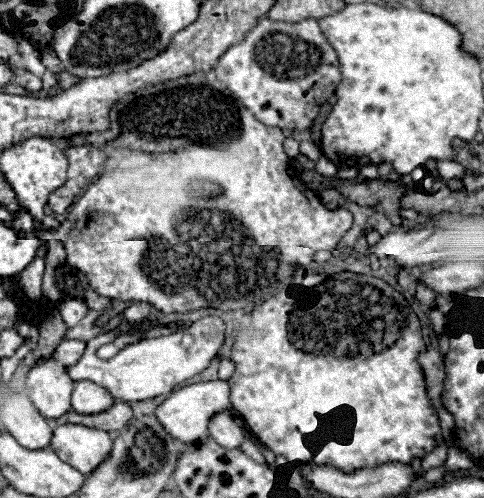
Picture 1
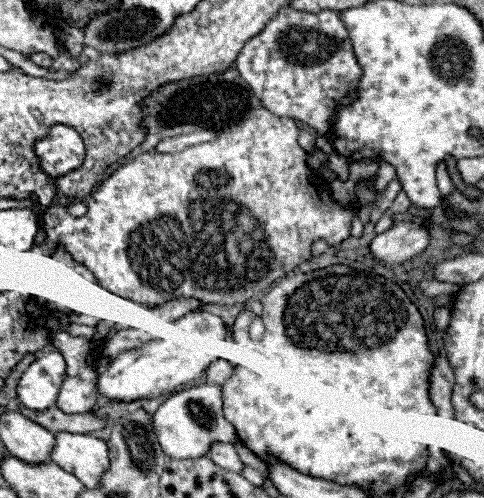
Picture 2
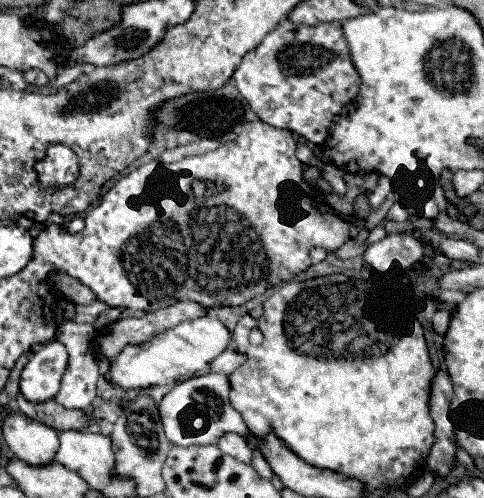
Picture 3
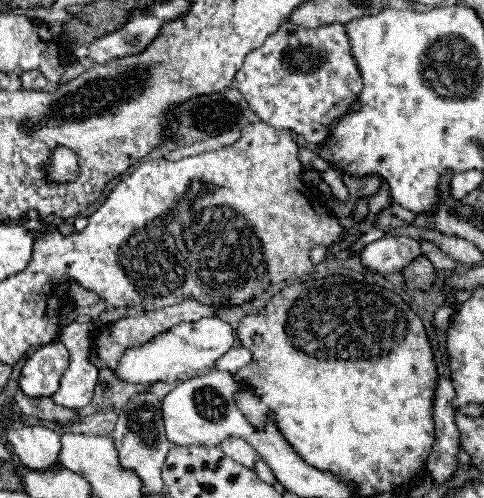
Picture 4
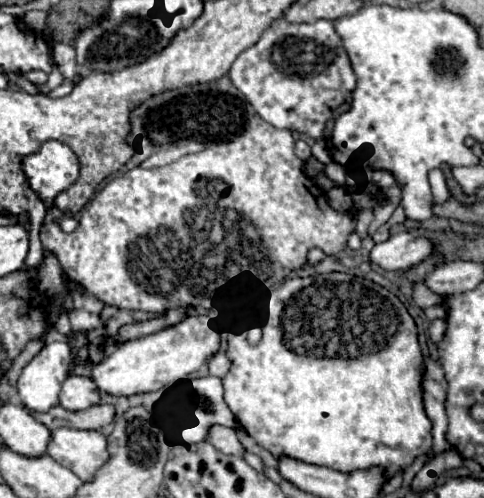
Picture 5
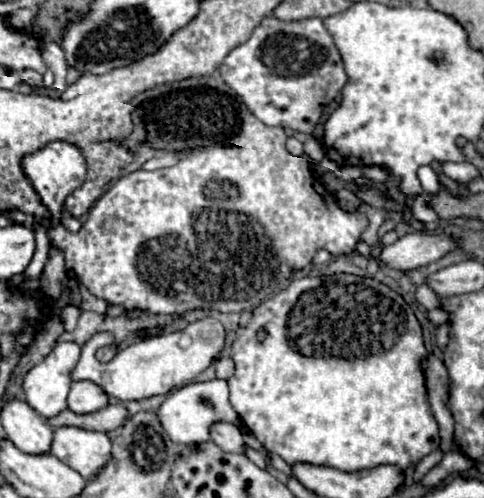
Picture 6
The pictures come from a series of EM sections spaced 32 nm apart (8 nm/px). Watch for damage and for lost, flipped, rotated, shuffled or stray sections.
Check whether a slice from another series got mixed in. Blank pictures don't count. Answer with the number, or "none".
none

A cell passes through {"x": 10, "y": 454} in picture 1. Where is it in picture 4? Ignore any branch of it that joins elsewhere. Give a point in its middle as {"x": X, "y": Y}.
{"x": 63, "y": 490}

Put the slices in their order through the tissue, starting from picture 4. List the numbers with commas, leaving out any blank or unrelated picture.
4, 3, 2, 5, 6, 1

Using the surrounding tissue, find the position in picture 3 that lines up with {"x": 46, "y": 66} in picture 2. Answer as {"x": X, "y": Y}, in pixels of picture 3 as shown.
{"x": 40, "y": 83}

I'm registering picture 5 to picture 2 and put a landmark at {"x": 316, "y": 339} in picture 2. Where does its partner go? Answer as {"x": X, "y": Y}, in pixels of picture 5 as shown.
{"x": 314, "y": 346}

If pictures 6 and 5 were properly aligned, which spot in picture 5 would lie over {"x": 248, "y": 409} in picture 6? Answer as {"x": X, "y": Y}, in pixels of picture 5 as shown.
{"x": 240, "y": 408}

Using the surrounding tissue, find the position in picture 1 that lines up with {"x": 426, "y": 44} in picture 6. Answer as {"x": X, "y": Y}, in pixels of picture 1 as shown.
{"x": 423, "y": 45}

